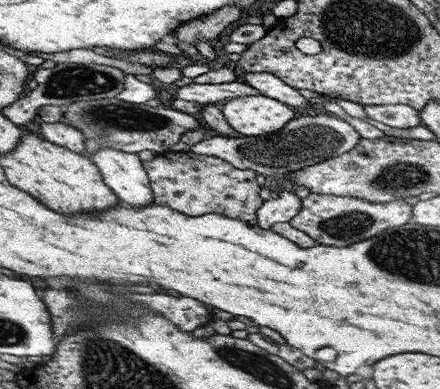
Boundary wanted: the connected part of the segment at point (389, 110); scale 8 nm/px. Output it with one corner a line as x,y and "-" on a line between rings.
365,105
364,110
374,119
392,128
414,128
421,125
419,112
410,105

